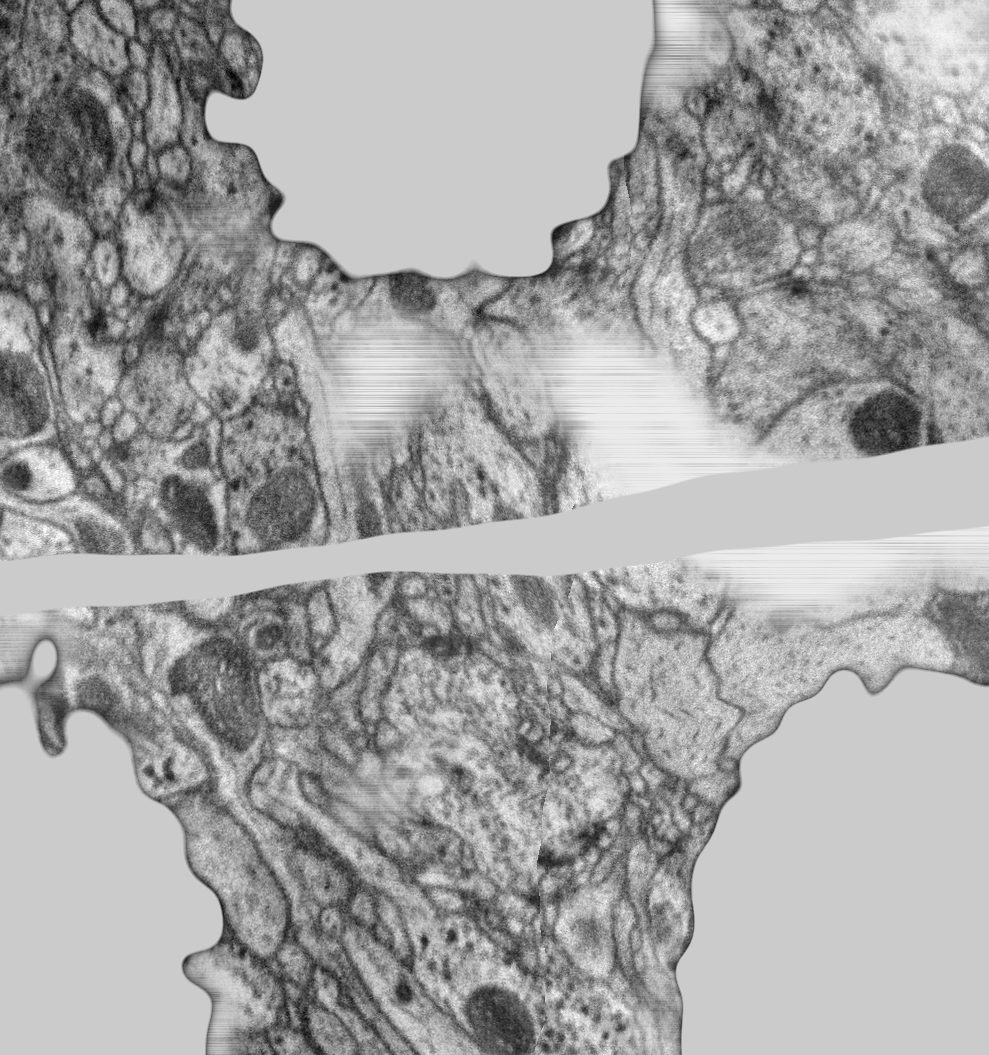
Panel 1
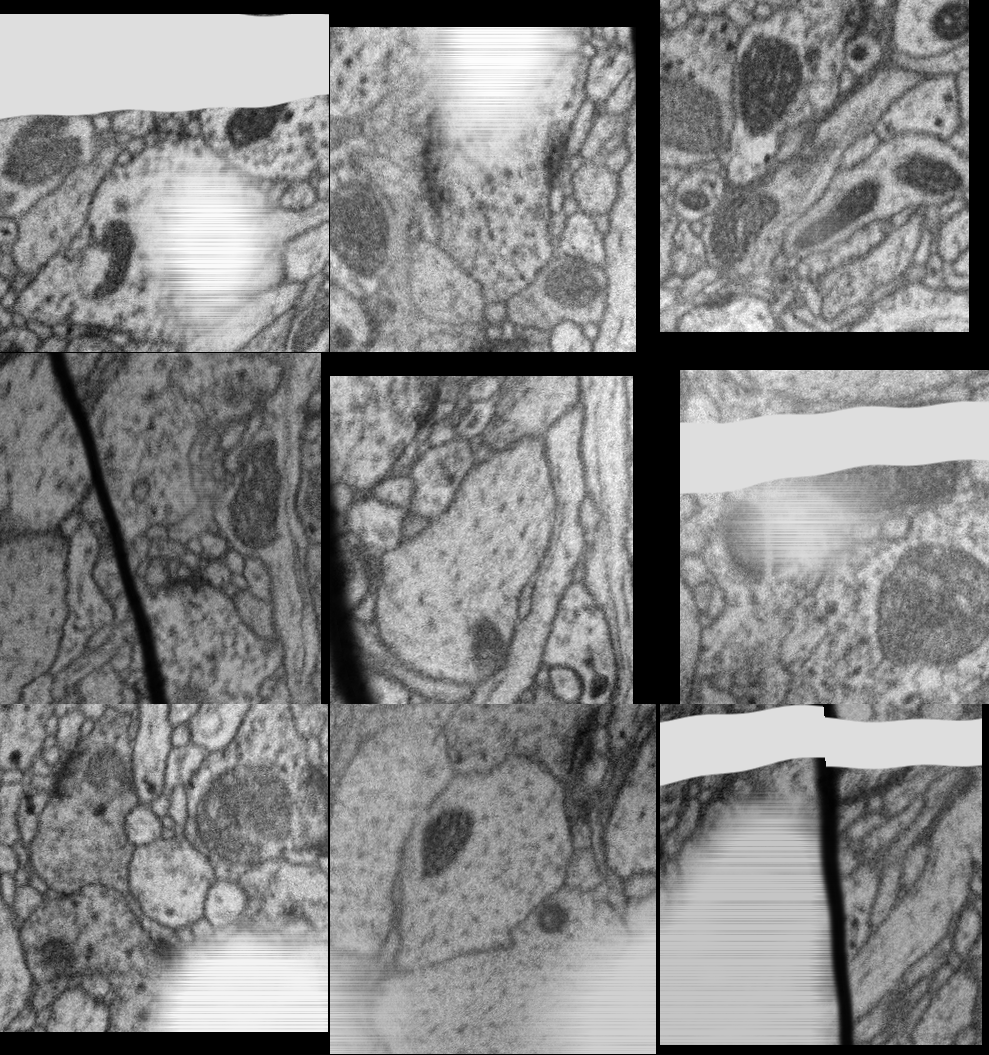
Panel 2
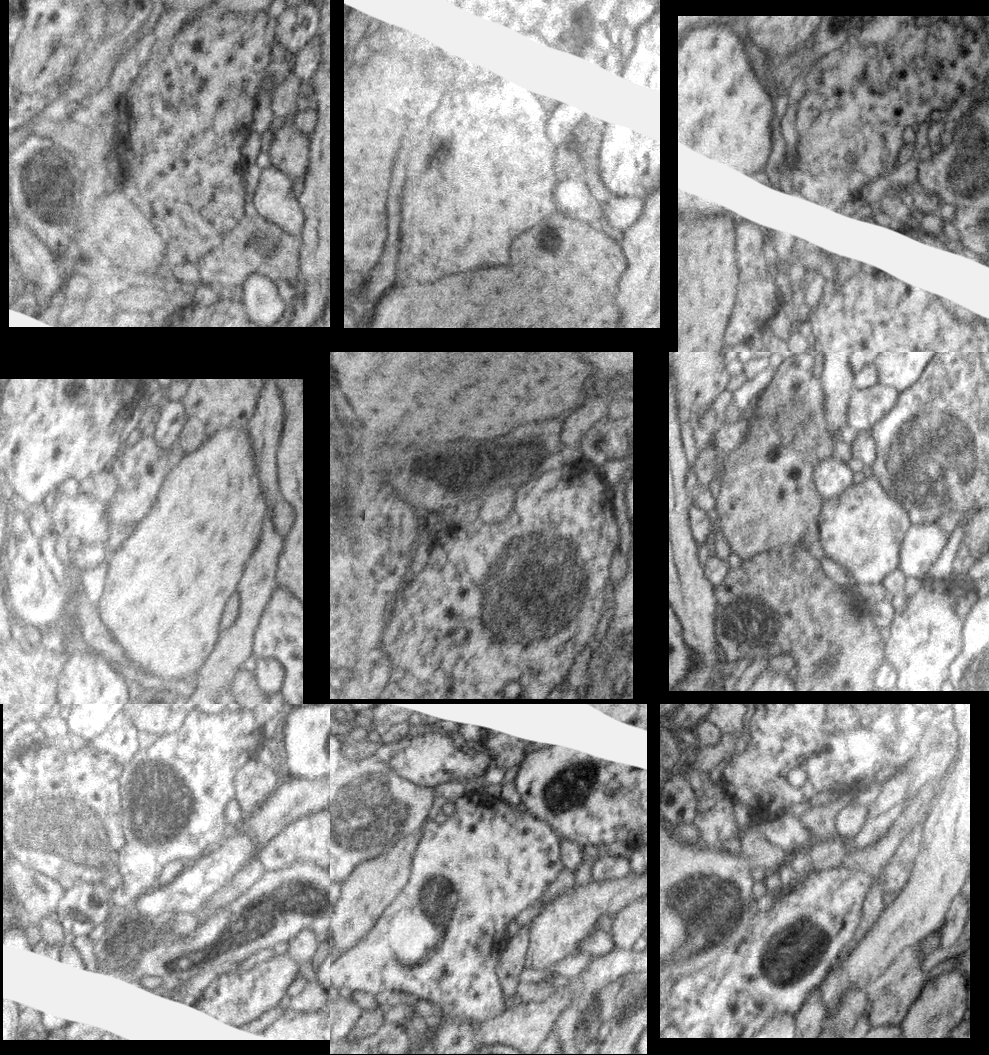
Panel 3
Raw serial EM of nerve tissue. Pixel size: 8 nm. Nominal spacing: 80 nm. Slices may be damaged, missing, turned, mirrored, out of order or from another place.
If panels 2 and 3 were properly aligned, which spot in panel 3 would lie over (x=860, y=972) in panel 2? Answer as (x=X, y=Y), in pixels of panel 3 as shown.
(x=858, y=959)

